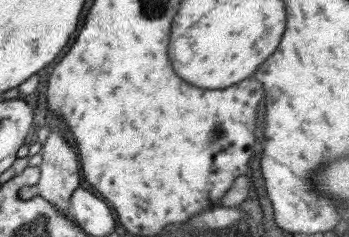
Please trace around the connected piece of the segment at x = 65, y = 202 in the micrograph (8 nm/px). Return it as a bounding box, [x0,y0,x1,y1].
[19,126,81,220]

